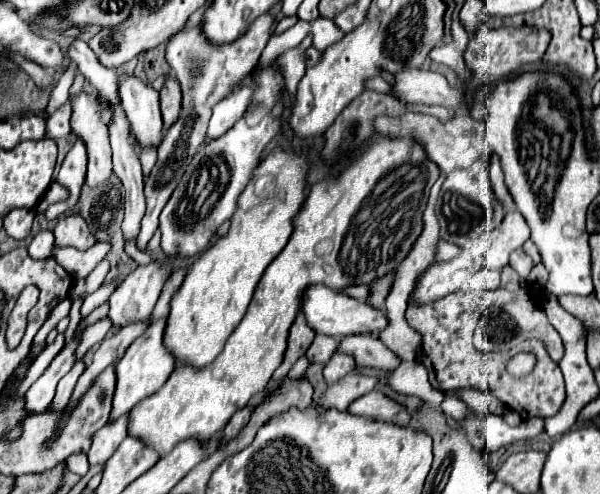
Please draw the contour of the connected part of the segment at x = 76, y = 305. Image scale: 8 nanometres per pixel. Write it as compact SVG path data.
M77 299L77 301L73 301L73 305L71 305L69 325L67 331L65 331L65 345L69 345L69 339L73 337L73 331L77 329L77 325L79 325L79 321L81 321L81 313L79 313L81 303L83 303L83 299Z

